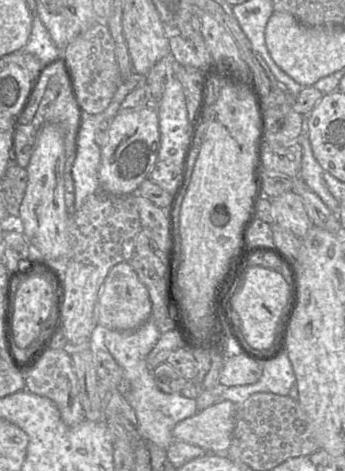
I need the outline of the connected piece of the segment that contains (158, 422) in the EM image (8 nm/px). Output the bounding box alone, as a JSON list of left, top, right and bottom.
[104,316,226,451]

